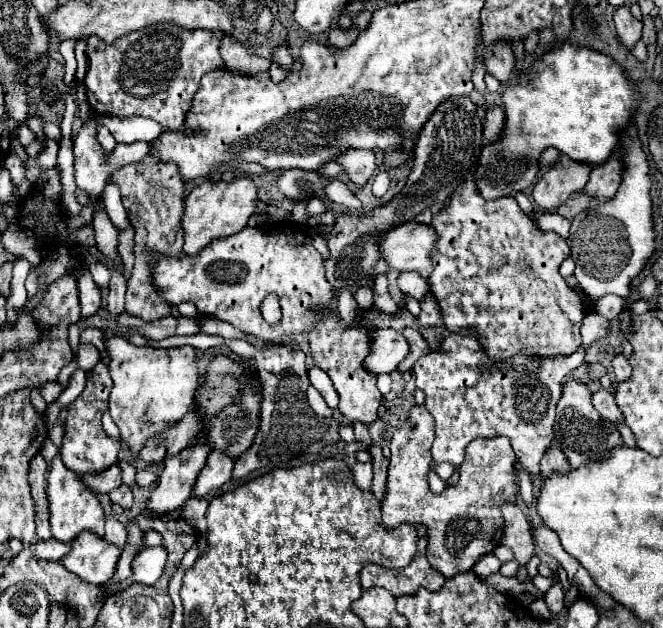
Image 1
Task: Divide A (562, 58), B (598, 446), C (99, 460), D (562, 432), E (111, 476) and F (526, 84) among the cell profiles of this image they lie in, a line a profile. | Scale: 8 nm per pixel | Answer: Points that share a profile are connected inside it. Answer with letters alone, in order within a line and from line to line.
A F
B D
C
E

